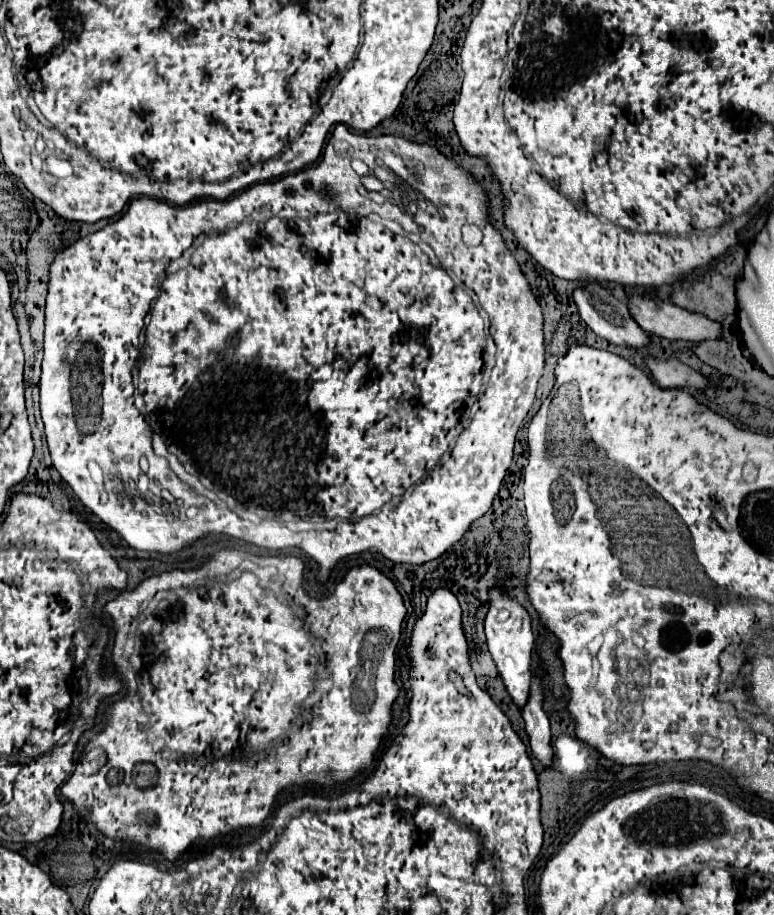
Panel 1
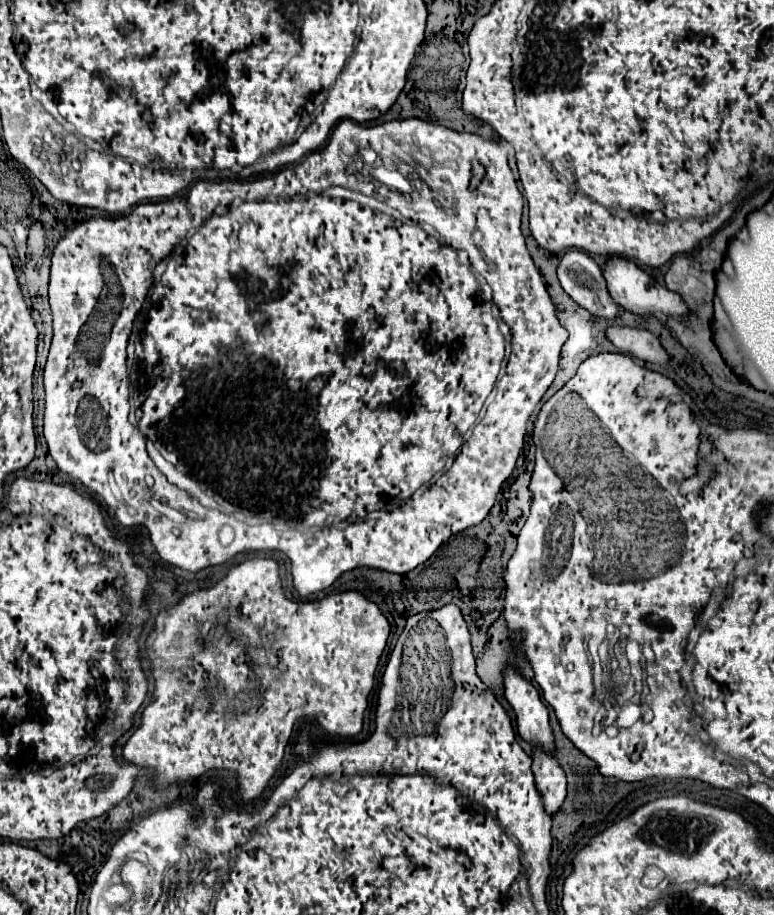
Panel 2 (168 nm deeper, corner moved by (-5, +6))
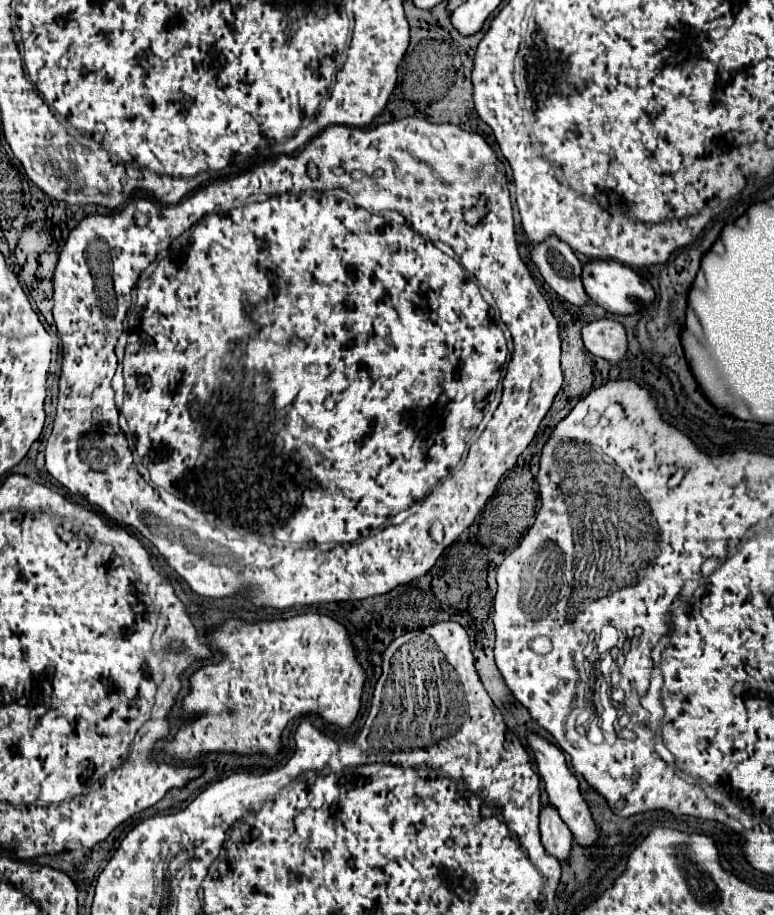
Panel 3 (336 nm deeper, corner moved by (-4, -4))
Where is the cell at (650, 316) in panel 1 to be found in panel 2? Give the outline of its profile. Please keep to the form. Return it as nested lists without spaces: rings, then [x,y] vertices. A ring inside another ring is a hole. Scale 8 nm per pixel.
[[[612,256],[606,260],[604,268],[602,268],[602,276],[606,278],[606,286],[610,290],[612,300],[622,306],[624,310],[630,310],[634,314],[668,314],[668,316],[682,316],[686,314],[686,304],[682,302],[682,298],[676,292],[670,292],[668,288],[660,286],[650,274],[646,274],[640,266],[636,266],[634,262],[622,258],[622,256]]]

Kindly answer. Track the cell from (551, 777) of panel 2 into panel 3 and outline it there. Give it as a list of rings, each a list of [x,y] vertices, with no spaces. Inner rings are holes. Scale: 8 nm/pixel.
[[[547,804],[541,808],[539,830],[541,830],[541,842],[543,842],[545,850],[559,860],[567,860],[571,842],[573,842],[573,834],[567,828],[567,824],[563,824],[563,820],[553,804]]]

